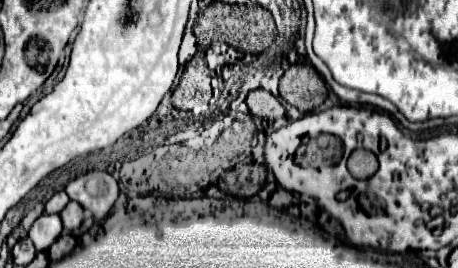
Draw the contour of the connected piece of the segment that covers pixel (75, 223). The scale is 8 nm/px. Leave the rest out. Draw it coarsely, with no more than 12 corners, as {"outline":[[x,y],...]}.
{"outline":[[70,202],[60,218],[64,228],[74,232],[82,224],[84,208]]}

